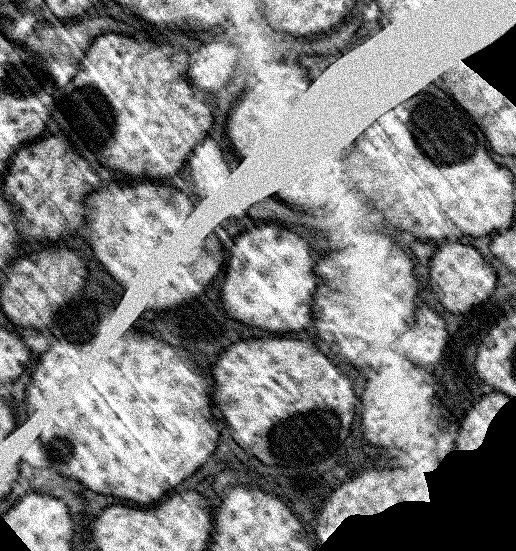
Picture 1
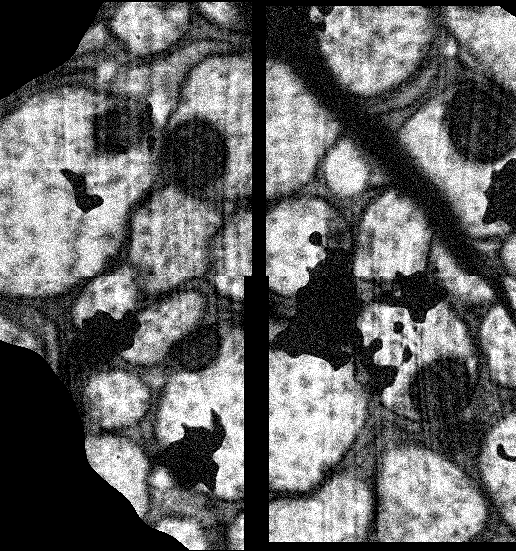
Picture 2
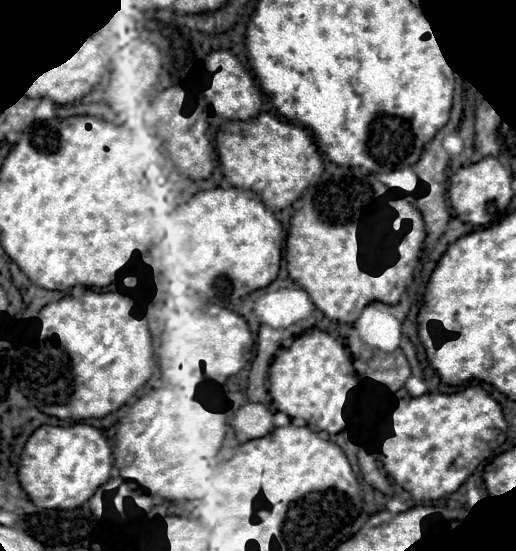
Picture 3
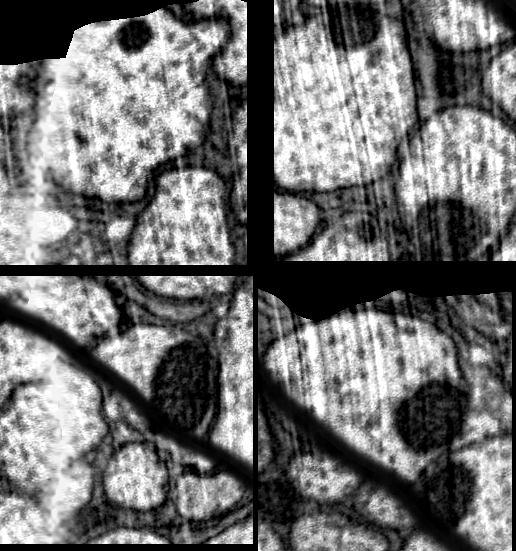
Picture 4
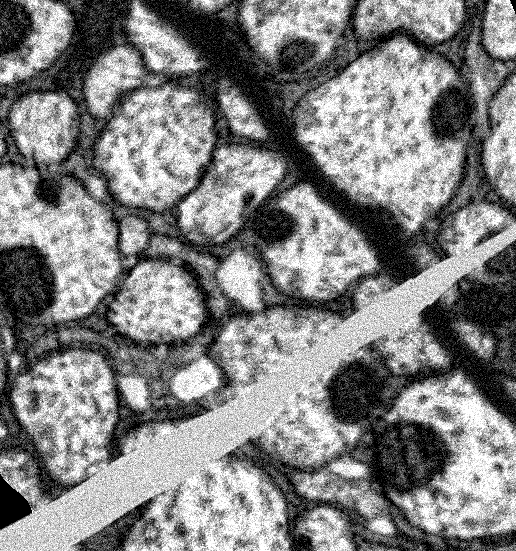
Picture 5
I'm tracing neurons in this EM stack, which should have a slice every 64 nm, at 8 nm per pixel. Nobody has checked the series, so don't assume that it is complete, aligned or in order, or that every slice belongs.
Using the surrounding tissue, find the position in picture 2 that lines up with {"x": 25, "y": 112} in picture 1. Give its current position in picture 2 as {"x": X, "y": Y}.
{"x": 129, "y": 166}

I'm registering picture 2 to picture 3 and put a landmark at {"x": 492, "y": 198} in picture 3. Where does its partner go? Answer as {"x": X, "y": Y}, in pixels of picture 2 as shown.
{"x": 155, "y": 8}

